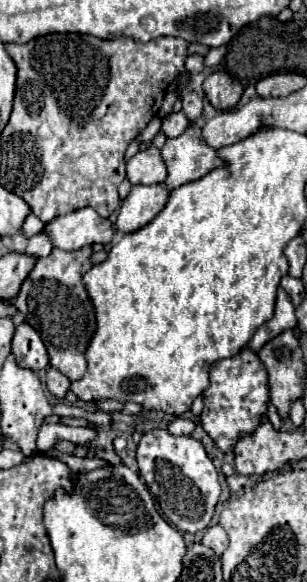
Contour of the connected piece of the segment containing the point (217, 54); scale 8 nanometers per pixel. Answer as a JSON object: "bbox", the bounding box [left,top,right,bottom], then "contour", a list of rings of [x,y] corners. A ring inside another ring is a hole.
{"bbox":[204,46,226,68],"contour":[[[224,46],[224,48],[212,48],[212,50],[204,56],[204,66],[206,66],[206,68],[218,66],[218,62],[224,58],[224,54],[226,54],[226,46]]]}

